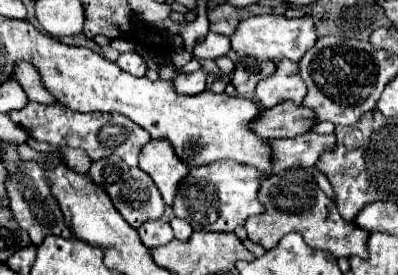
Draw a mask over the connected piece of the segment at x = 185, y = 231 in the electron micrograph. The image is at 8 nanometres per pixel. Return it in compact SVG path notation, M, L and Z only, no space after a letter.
M173 217L173 219L169 221L169 225L173 227L173 231L175 231L175 237L177 237L177 239L189 239L189 237L191 237L191 233L193 233L191 225L189 225L185 219L181 219L181 217Z

